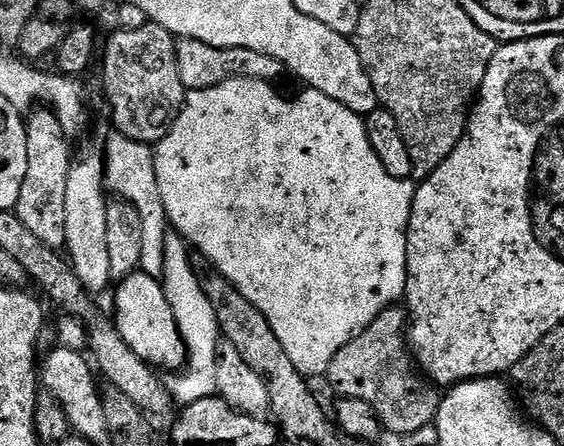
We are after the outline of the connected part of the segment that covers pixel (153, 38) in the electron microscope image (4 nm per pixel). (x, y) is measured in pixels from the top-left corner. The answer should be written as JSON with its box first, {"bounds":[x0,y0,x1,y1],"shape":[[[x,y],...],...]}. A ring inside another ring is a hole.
{"bounds":[101,22,187,145],"shape":[[[150,22],[145,23],[142,29],[117,29],[114,32],[105,47],[101,65],[103,91],[109,103],[114,132],[130,138],[131,141],[155,145],[166,135],[170,123],[184,107],[187,94],[179,75],[176,36],[158,23]]]}

